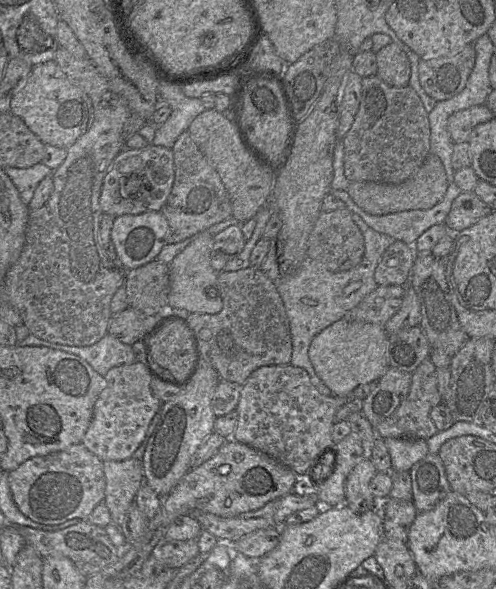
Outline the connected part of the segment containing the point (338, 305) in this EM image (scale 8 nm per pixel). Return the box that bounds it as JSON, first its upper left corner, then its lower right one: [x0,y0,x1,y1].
[274,213,395,396]

